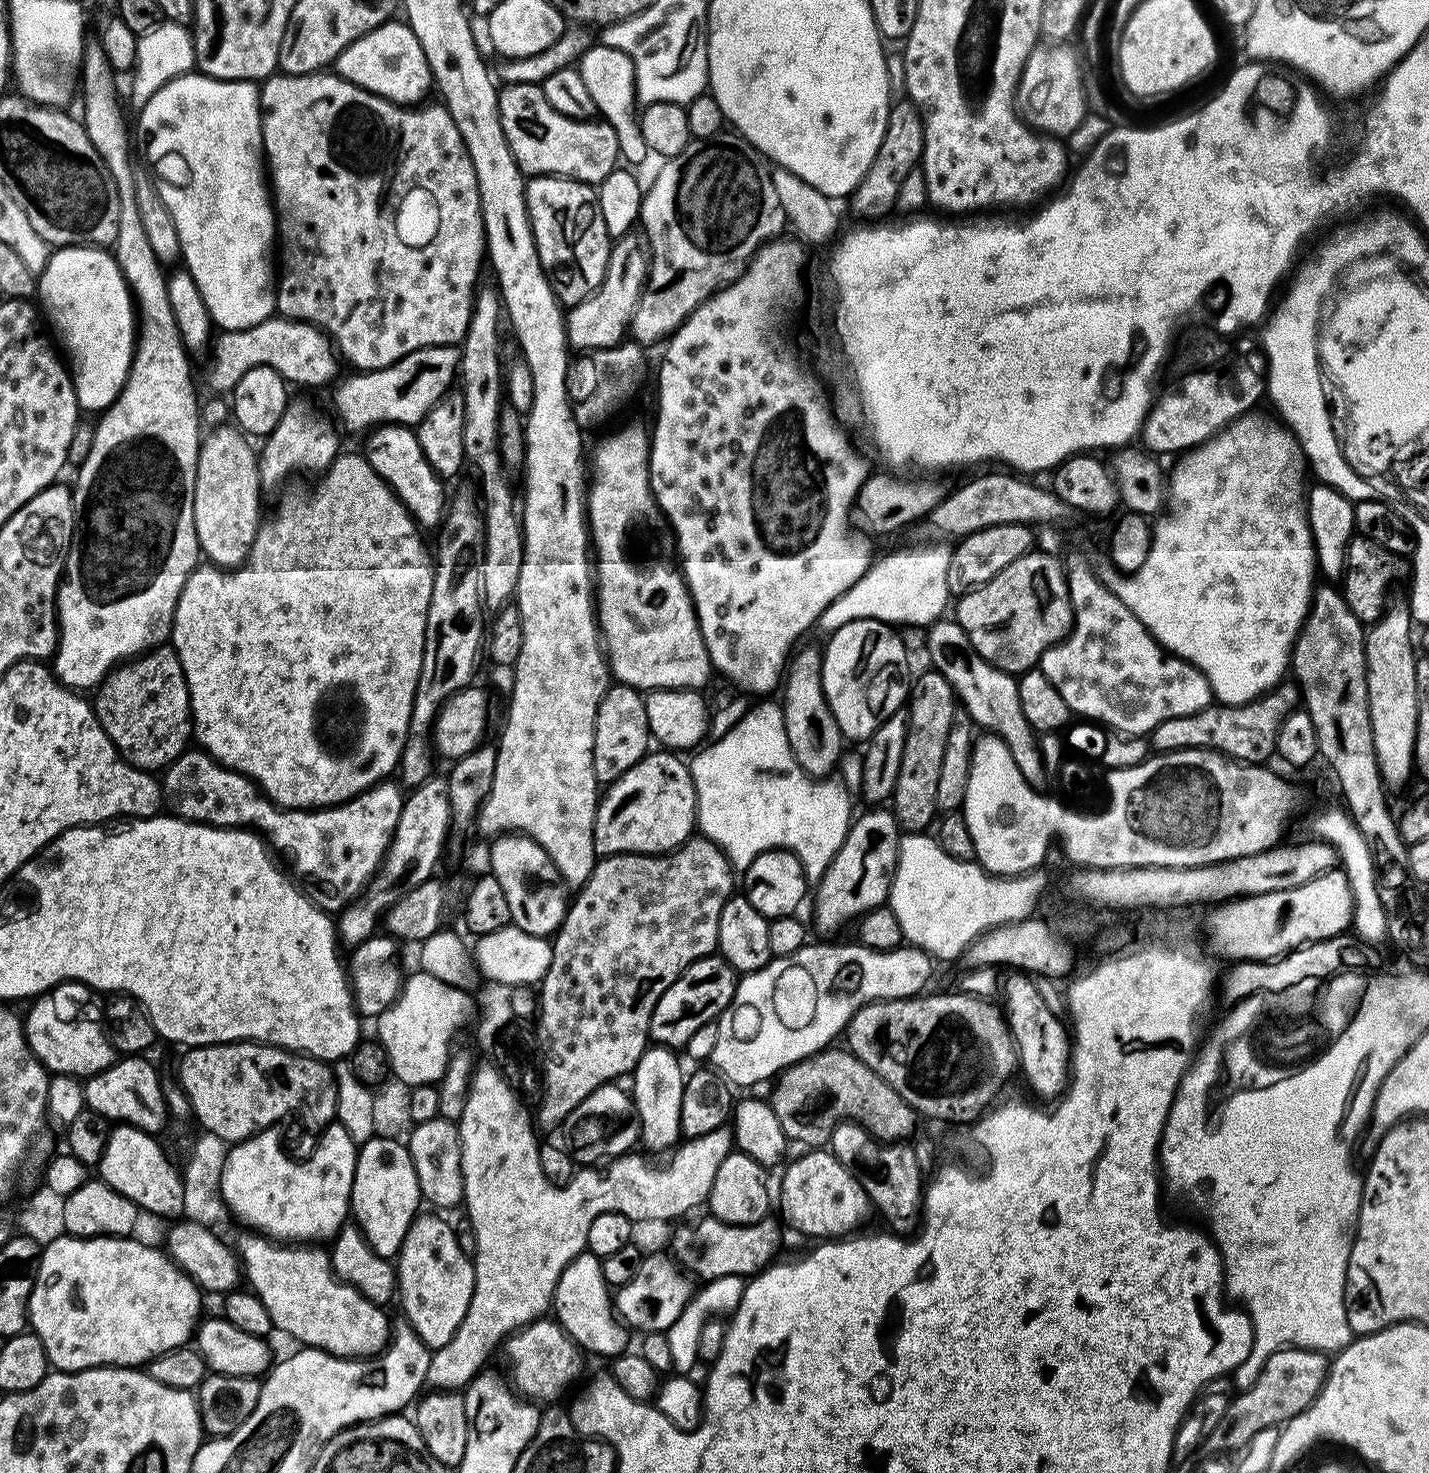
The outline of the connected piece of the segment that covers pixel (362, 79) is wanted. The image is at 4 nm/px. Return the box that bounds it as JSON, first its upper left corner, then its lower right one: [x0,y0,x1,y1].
[334,23,432,106]

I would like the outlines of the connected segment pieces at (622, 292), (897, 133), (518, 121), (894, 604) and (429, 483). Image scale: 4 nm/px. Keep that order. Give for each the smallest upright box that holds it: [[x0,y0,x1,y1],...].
[[564,235,650,354],[850,98,924,222],[499,83,621,185],[818,542,952,634],[363,424,446,530]]

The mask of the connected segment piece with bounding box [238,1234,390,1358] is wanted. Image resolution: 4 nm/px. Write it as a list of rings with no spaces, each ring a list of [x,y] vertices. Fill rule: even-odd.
[[[244,1234],[238,1247],[242,1276],[247,1287],[266,1306],[273,1325],[288,1336],[301,1340],[308,1348],[318,1348],[341,1358],[372,1358],[389,1347],[388,1316],[385,1309],[368,1300],[357,1288],[336,1279],[329,1253],[320,1246],[281,1246],[259,1234]]]

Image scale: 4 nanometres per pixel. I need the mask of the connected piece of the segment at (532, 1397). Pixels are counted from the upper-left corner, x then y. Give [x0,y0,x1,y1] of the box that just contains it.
[503,1318,585,1402]

